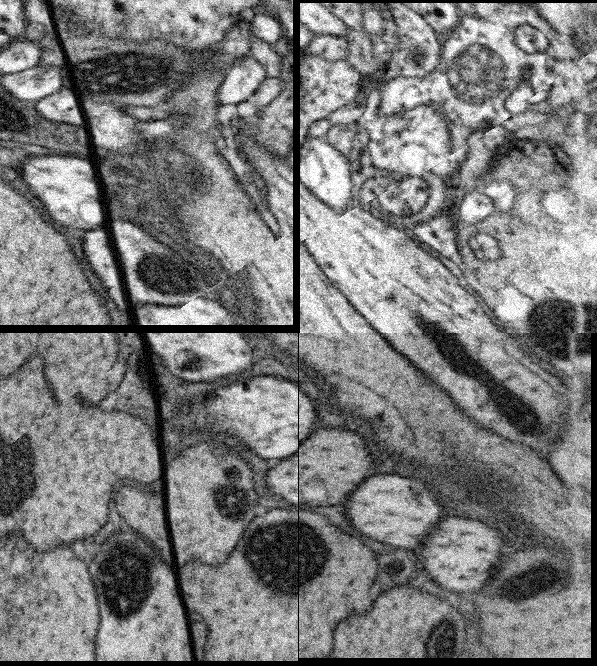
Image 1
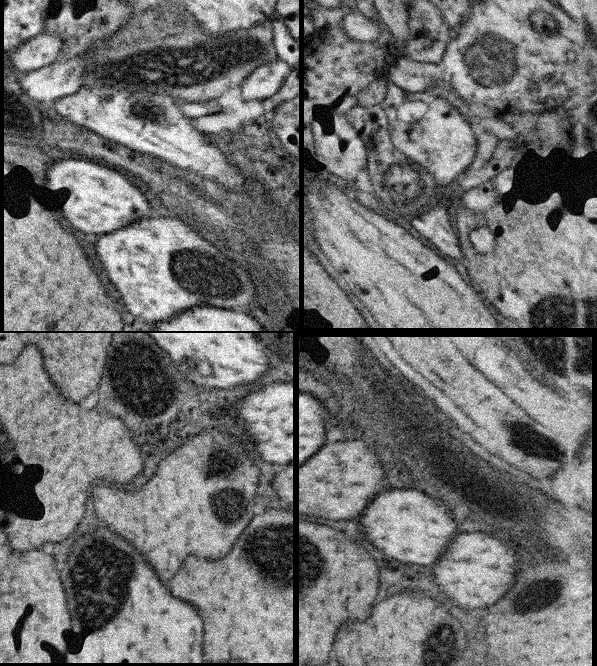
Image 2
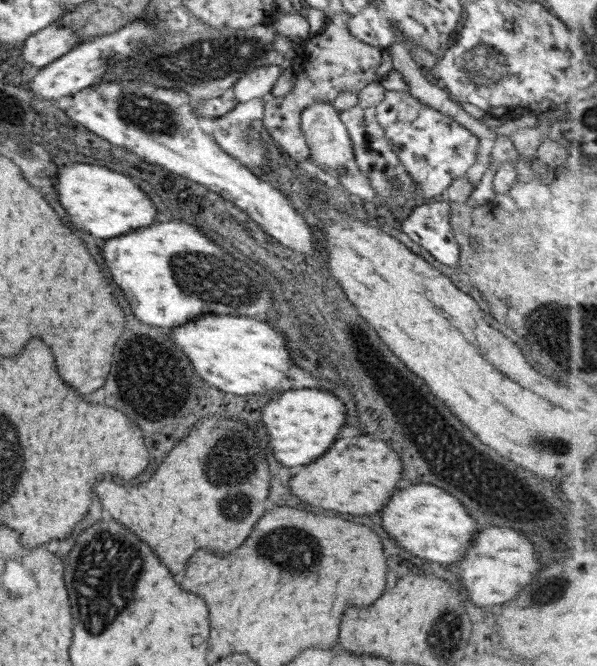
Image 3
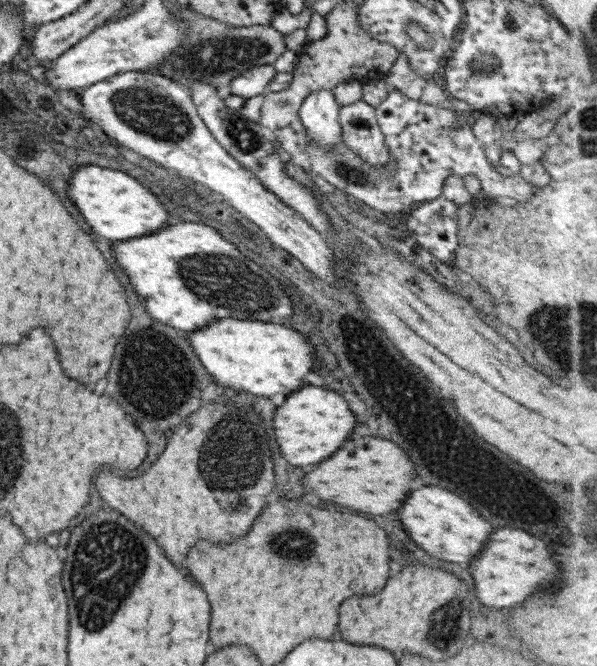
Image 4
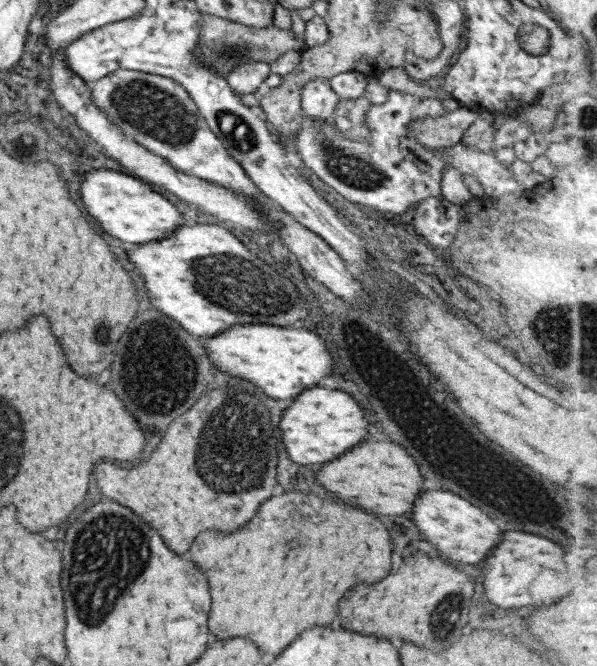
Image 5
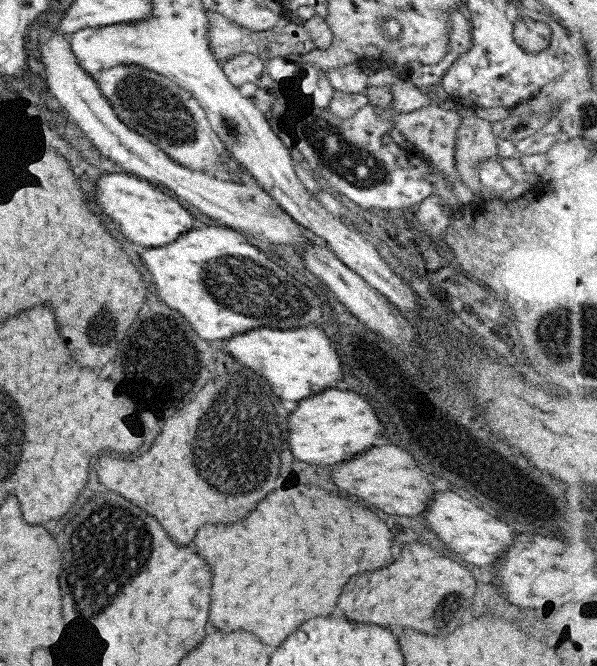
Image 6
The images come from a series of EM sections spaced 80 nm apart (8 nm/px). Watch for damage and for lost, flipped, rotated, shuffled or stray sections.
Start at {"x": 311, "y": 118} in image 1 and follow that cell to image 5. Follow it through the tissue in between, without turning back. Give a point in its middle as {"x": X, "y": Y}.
{"x": 361, "y": 41}

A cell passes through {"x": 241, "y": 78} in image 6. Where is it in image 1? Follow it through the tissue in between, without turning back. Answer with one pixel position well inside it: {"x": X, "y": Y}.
{"x": 244, "y": 77}

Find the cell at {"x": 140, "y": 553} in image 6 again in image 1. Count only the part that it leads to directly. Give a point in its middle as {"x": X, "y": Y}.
{"x": 159, "y": 652}

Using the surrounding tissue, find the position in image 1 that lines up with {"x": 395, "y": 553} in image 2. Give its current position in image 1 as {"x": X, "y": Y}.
{"x": 395, "y": 537}

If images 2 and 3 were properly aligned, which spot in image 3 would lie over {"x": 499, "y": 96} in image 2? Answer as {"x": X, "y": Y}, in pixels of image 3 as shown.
{"x": 494, "y": 102}

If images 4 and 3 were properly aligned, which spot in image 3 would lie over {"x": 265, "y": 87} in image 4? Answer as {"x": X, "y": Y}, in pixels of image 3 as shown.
{"x": 265, "y": 87}

